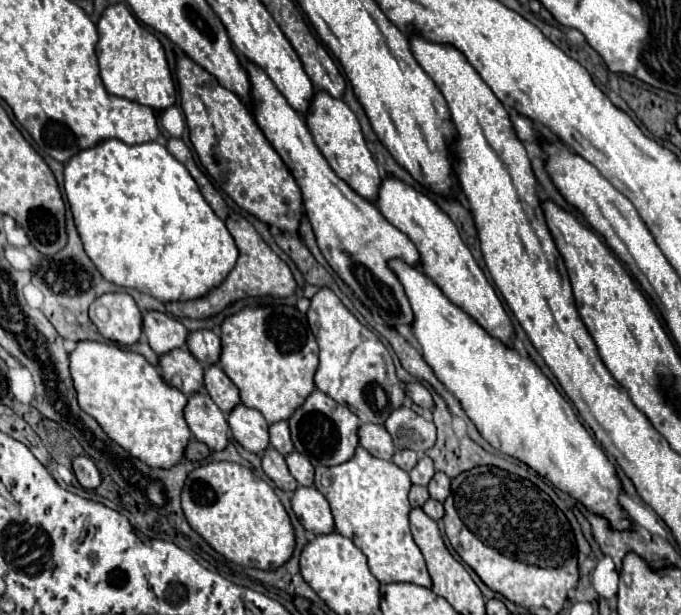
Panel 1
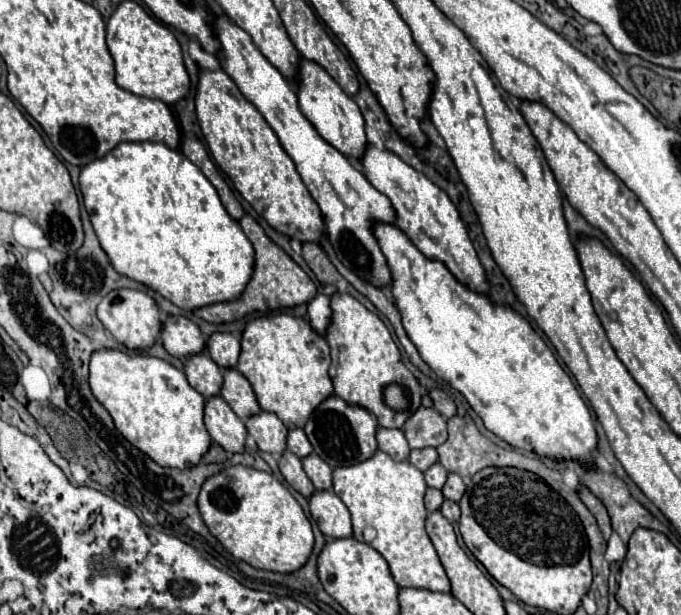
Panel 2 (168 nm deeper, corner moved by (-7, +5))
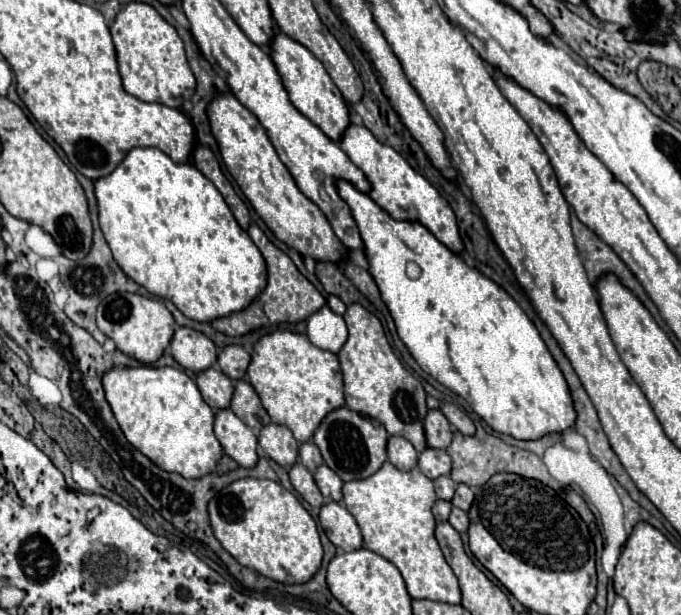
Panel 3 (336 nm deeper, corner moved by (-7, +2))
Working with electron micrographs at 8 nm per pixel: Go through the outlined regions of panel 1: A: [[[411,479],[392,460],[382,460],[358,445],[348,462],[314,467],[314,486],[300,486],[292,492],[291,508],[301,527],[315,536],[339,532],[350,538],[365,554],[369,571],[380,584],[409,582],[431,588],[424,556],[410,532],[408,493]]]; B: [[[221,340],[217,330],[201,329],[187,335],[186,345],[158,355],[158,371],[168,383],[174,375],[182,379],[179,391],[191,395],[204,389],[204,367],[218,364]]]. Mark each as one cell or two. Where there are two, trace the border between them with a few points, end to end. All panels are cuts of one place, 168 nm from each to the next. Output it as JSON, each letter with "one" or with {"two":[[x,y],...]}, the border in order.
{"A":{"two":[[314,485],[328,503],[335,530]]},"B":{"two":[[186,346],[186,349],[204,366]]}}

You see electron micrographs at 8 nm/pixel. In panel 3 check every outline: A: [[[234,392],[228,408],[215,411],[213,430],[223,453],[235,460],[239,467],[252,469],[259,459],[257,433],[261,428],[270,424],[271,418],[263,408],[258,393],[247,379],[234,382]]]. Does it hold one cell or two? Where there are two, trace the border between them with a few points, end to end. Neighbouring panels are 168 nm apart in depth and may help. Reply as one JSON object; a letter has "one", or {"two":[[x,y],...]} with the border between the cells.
{"A":{"two":[[228,407],[242,420],[256,433]]}}

